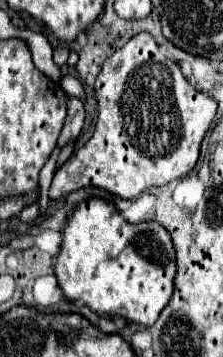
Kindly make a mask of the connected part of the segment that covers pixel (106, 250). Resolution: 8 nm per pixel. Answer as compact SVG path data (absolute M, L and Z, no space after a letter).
M91 197L73 209L63 227L63 243L61 251L55 257L53 273L63 289L65 297L71 301L83 301L91 311L101 315L123 315L127 321L139 325L153 325L161 313L161 309L169 303L173 293L173 277L175 277L175 253L169 233L159 223L127 223L117 207L111 201Z

